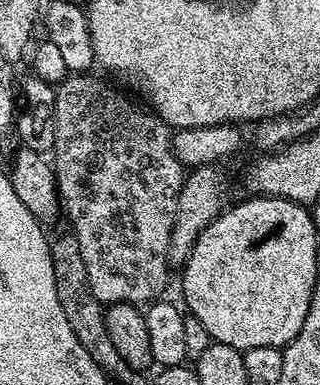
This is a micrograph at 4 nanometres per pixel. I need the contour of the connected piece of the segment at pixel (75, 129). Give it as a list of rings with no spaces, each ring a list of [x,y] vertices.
[[[77,72],[66,77],[65,81],[56,87],[55,100],[55,144],[51,151],[53,170],[57,173],[57,193],[61,195],[64,215],[68,218],[72,233],[76,234],[79,242],[79,253],[86,264],[87,280],[90,281],[91,292],[102,304],[115,302],[132,302],[134,304],[148,304],[162,297],[161,289],[169,278],[169,241],[173,225],[177,219],[177,201],[181,186],[185,182],[186,167],[182,166],[173,154],[173,134],[171,128],[162,118],[148,109],[137,110],[138,103],[132,97],[124,98],[117,90],[112,90],[105,82],[97,78],[88,78],[85,72]]]

